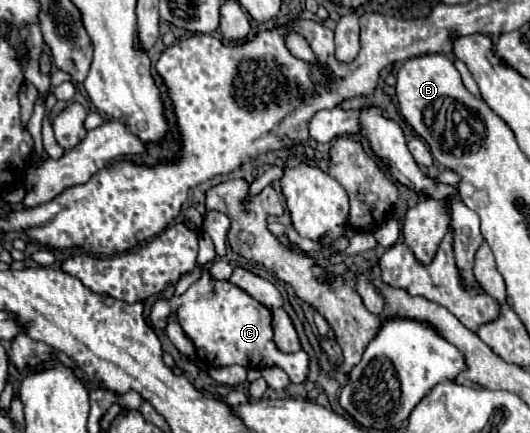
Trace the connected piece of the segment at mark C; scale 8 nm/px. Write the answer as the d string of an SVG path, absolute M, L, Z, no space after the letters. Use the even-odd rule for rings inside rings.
M203 269L203 275L183 293L173 295L171 299L157 299L149 313L149 323L153 329L165 331L167 319L177 315L185 335L193 341L197 357L207 367L227 367L227 365L243 365L249 369L265 369L279 367L283 369L291 383L303 383L309 375L309 355L299 351L293 355L281 353L273 343L273 325L271 311L253 299L247 291L239 289L229 281L211 279L209 269Z

